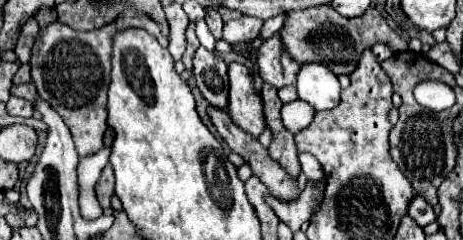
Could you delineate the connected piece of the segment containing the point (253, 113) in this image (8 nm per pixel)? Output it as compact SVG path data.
M242 63L228 65L230 91L228 91L228 115L230 119L254 139L266 129L264 101L260 91L254 87L250 69Z

